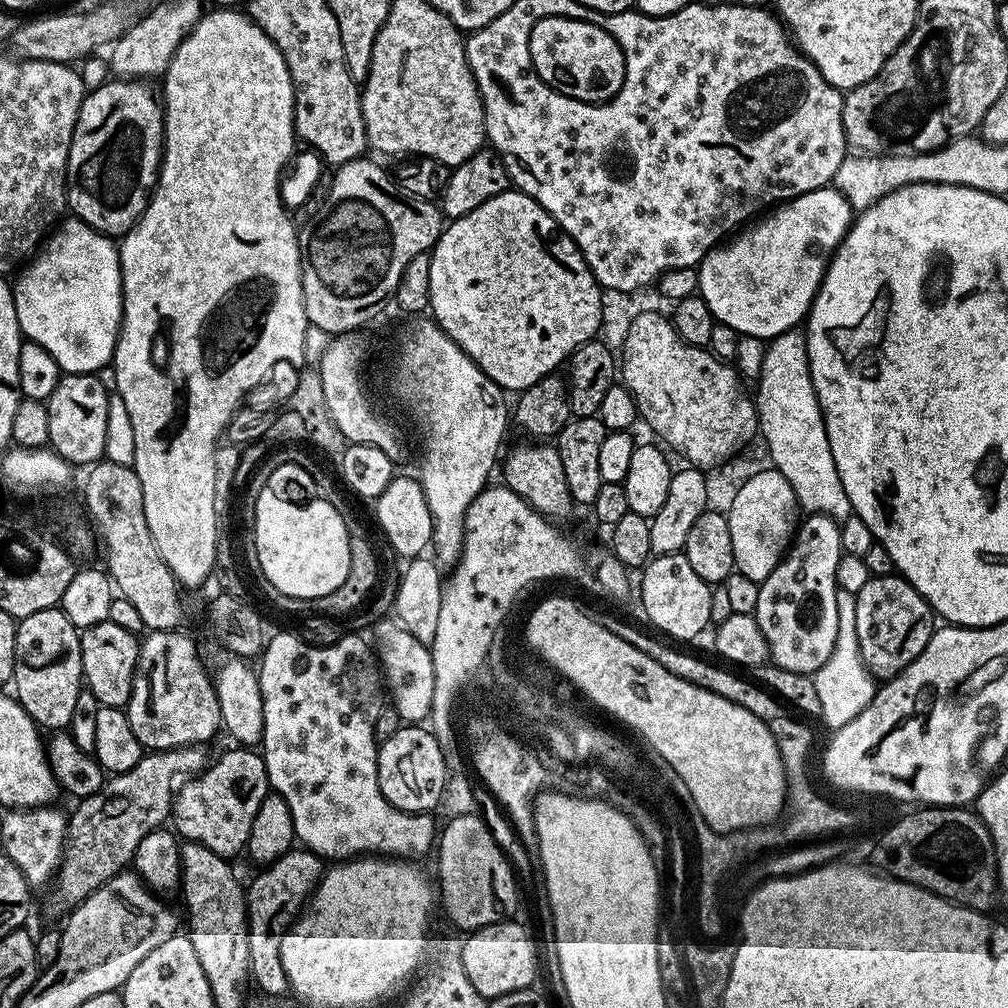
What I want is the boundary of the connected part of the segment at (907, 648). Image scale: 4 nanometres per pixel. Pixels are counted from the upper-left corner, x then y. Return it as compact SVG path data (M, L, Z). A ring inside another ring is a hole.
M899 574L873 576L856 592L856 629L858 644L864 664L877 681L893 680L899 672L930 642L934 631L932 607L910 586L910 582Z

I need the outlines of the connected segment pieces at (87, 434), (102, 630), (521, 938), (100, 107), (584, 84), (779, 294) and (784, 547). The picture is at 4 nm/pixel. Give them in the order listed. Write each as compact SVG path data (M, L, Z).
M69 372L61 375L58 386L46 401L50 414L50 434L48 444L53 452L73 466L91 466L105 459L106 410L109 389L104 389L101 377L86 372Z
M108 619L80 632L80 649L84 667L84 684L99 704L106 708L124 708L132 693L132 679L140 663L140 645L137 633L122 630Z
M501 922L463 937L462 966L466 978L470 980L478 994L491 998L510 994L514 990L531 988L536 980L536 956L538 960L538 944L528 937L528 932L520 924Z
M112 78L107 83L98 86L96 89L89 91L85 95L82 106L78 110L78 122L74 126L74 134L70 142L70 150L68 151L68 202L67 211L71 213L75 219L86 222L94 230L98 230L103 236L113 238L123 237L136 224L142 213L148 205L148 198L152 195L153 188L156 187L156 177L160 174L160 158L164 155L164 105L161 97L151 88L151 83L145 82L140 78Z
M554 22L540 23L530 33L534 44L532 46L532 65L534 70L555 92L564 92L570 98L581 100L587 104L603 104L605 100L612 100L622 90L622 82L626 74L624 51L618 42L606 30L594 26L590 22L555 24Z
M825 186L795 196L793 200L783 201L764 215L748 226L753 228L745 227L739 235L732 238L737 240L729 239L704 255L698 265L698 294L704 299L706 306L710 306L710 314L717 324L730 326L741 336L753 336L767 342L778 334L797 327L807 317L816 291L824 280L828 263L832 261L836 247L844 241L844 236L852 227L854 210L835 186Z
M765 470L747 477L734 498L734 506L730 506L726 514L730 522L730 542L734 542L735 571L757 582L767 578L784 559L784 553L788 551L795 537L798 527L796 512L798 513L796 495L794 490L790 490L790 482L786 482L780 472Z

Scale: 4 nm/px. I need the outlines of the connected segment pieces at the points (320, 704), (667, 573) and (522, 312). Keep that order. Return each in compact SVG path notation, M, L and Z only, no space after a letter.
M280 632L277 636L269 635L264 645L264 651L259 657L258 675L260 677L260 689L262 690L262 710L264 711L264 739L262 741L262 755L266 774L268 775L268 787L277 792L284 799L286 806L290 806L290 814L294 818L294 830L296 840L303 847L315 852L317 856L328 862L343 862L359 857L361 854L375 854L381 858L399 858L409 862L415 861L415 856L424 856L433 851L438 840L438 824L426 812L403 812L398 810L385 798L378 786L378 762L376 753L378 741L376 738L376 719L382 707L380 690L382 692L382 669L378 663L377 653L373 645L363 640L363 635L348 634L325 648L315 648L312 644L303 644L292 632Z
M683 551L653 555L652 559L644 565L642 569L644 577L640 580L640 600L644 603L644 612L648 615L648 620L656 628L661 628L673 641L692 640L704 627L712 624L710 618L710 598L712 588L702 578L698 578L697 572L692 569L690 562L686 562Z
M509 190L482 202L470 214L451 221L440 233L435 246L430 249L430 316L439 324L440 329L448 335L460 349L475 362L499 388L512 394L519 394L524 389L534 386L543 376L553 375L556 368L565 363L576 351L599 333L600 319L602 318L602 298L604 292L600 283L594 278L590 266L584 261L580 247L556 225L556 219L534 198L525 192Z

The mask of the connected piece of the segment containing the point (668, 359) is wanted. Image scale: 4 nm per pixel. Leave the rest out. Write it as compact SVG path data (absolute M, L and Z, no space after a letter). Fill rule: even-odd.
M640 311L626 334L622 355L624 360L622 356L618 372L624 387L630 390L634 398L639 419L645 420L665 440L663 443L669 449L672 447L674 451L681 452L688 459L685 461L689 465L701 470L719 468L741 450L747 449L755 441L752 439L757 439L756 406L753 397L749 393L747 396L740 389L742 380L735 367L719 360L708 348L695 348L692 344L687 344L676 333L676 328L667 315Z

